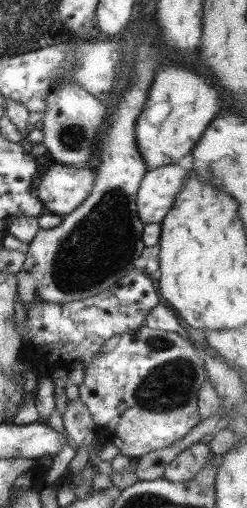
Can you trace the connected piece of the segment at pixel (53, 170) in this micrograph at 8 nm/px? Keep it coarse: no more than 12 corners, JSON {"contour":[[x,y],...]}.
{"contour":[[51,164],[36,194],[70,214],[92,191],[90,169]]}

